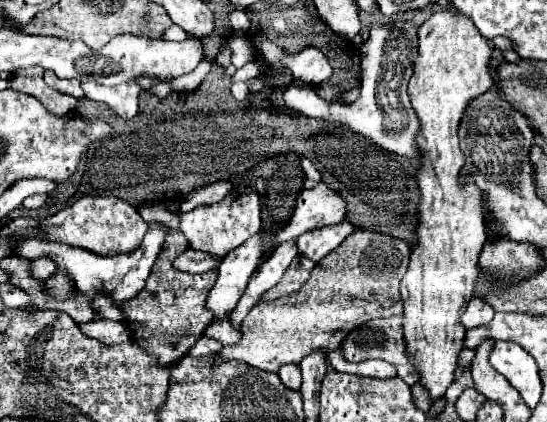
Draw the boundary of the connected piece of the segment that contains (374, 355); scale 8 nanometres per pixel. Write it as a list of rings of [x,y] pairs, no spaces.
[[[388,317],[388,319],[374,319],[374,321],[366,321],[362,323],[360,327],[352,329],[348,333],[348,337],[344,339],[342,343],[342,351],[344,351],[344,357],[348,361],[366,361],[366,359],[382,359],[382,361],[388,361],[396,367],[398,371],[398,377],[402,381],[406,381],[408,385],[414,385],[418,383],[418,369],[416,365],[412,365],[410,357],[408,357],[408,351],[406,351],[406,339],[404,339],[404,331],[402,331],[402,317]]]

